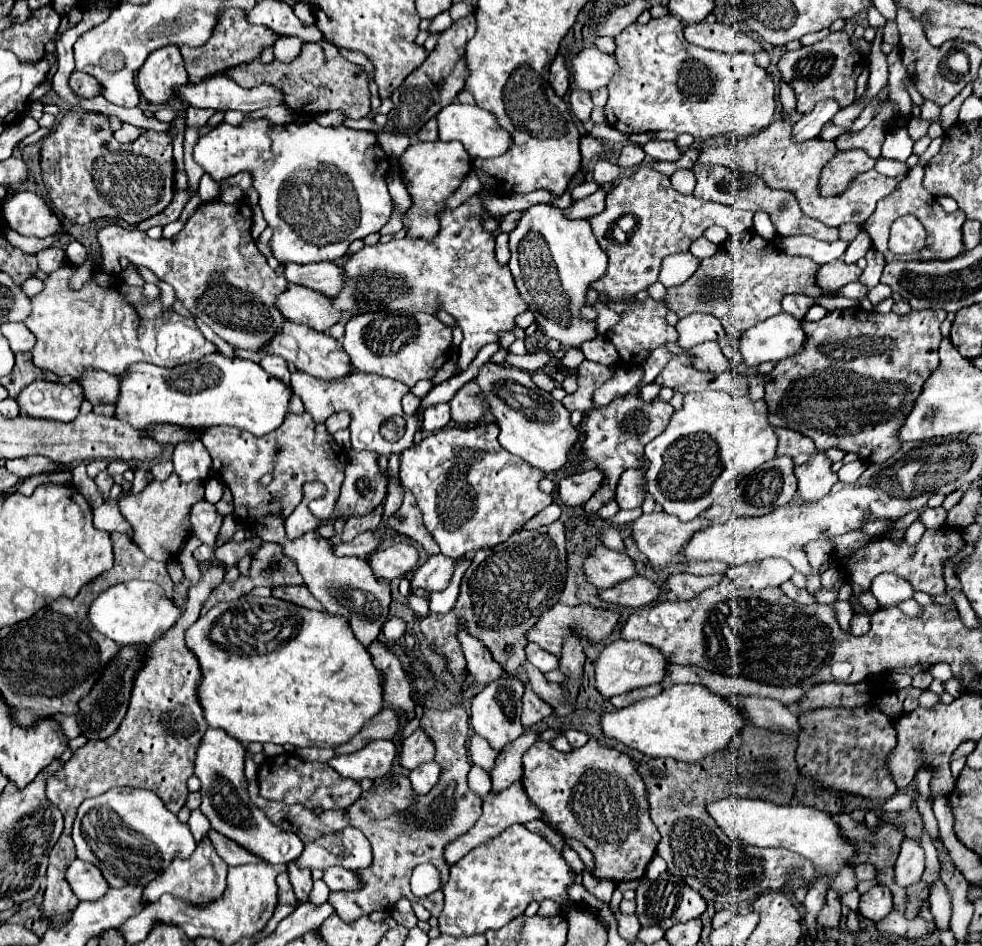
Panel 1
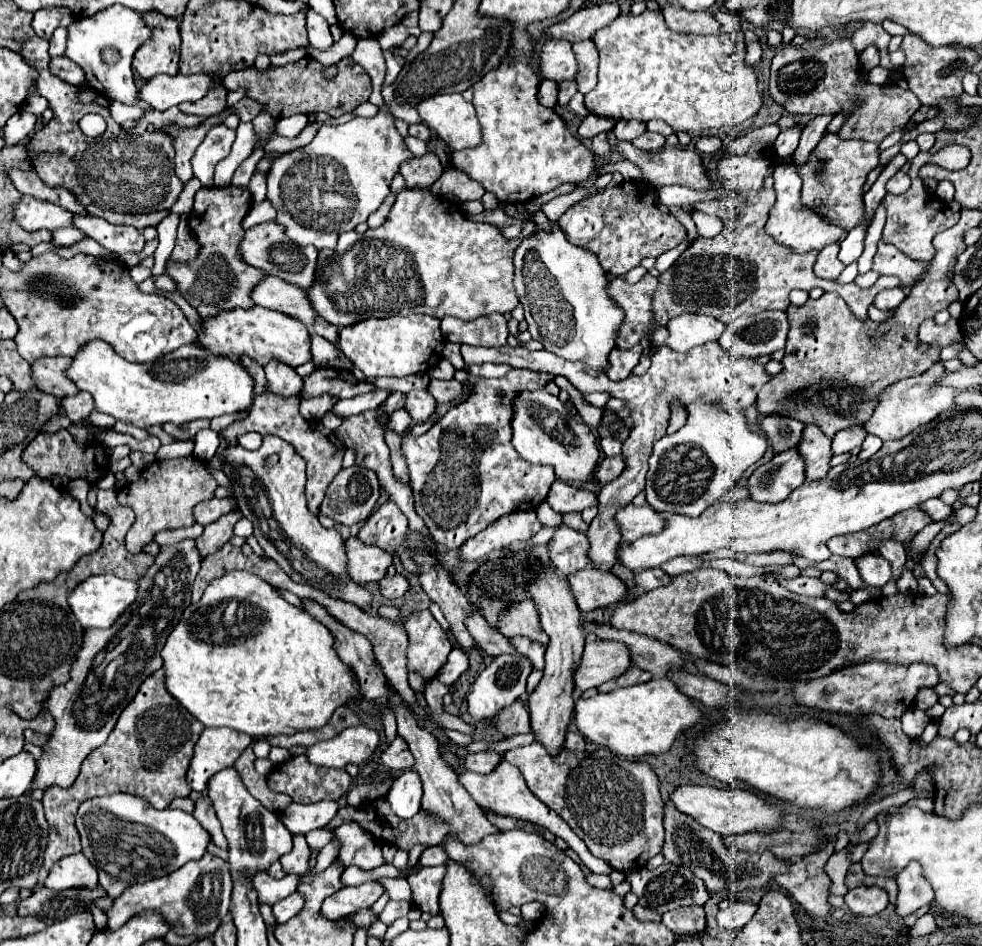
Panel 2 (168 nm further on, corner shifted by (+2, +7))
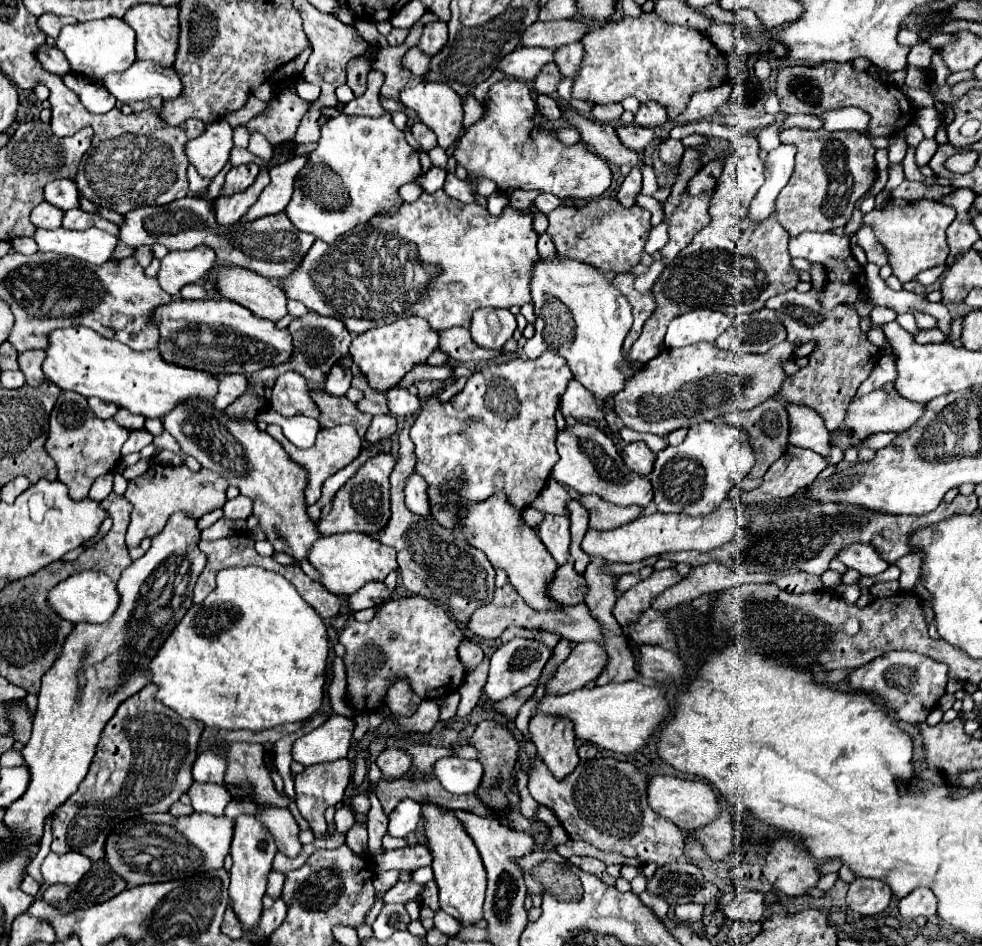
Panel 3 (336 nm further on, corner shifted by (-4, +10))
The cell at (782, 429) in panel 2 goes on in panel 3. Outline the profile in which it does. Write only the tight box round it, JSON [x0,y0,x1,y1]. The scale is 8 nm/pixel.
[722,400,788,478]

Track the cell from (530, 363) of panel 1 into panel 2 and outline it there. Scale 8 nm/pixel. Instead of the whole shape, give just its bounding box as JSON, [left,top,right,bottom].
[428,379,466,405]

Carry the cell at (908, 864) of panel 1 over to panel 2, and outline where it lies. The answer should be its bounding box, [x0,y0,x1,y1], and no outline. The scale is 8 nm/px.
[896,861,934,917]

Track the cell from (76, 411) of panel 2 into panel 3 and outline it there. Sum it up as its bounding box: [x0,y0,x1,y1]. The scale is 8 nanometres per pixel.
[88,398,120,418]

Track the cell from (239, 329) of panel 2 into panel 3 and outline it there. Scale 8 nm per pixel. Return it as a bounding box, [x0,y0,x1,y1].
[152,300,292,374]

